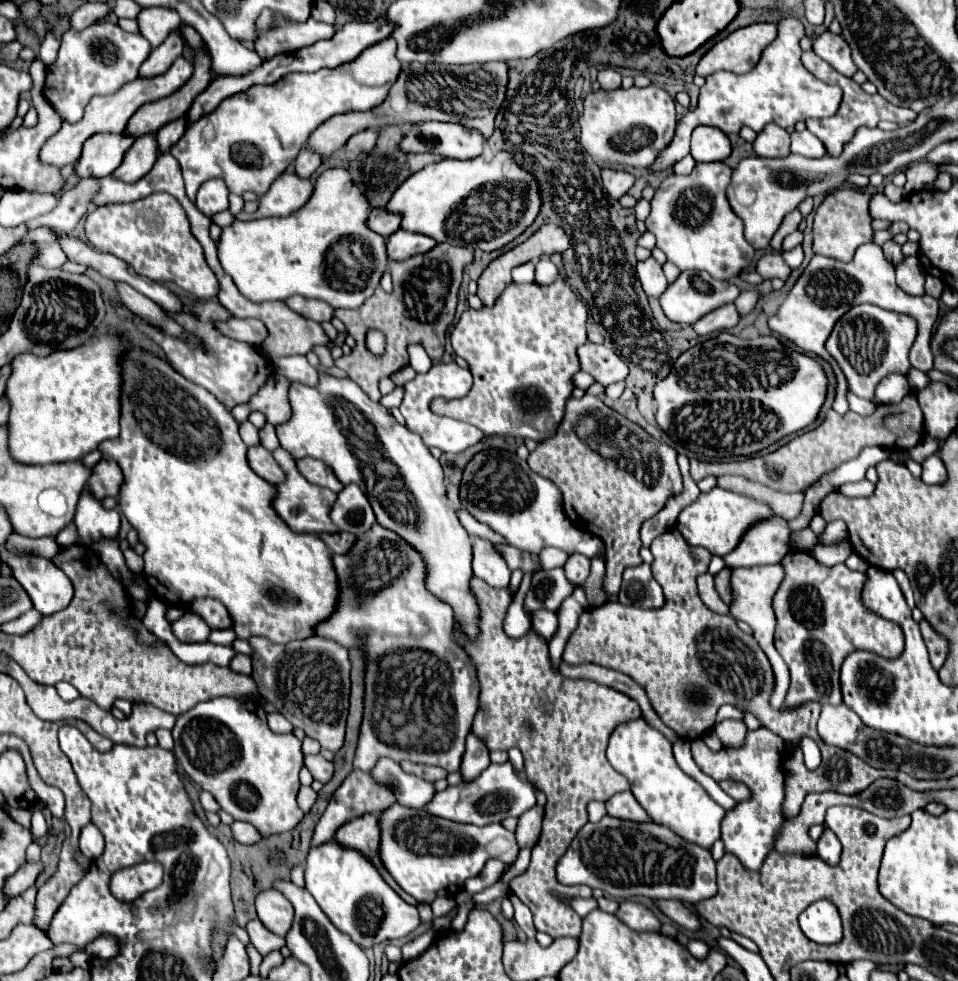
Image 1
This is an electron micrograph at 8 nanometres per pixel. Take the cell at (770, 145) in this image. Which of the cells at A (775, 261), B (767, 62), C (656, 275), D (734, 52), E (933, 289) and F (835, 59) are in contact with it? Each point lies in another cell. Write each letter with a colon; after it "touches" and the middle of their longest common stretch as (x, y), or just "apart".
A: apart
B: touches (772, 123)
C: apart
D: apart
E: apart
F: apart

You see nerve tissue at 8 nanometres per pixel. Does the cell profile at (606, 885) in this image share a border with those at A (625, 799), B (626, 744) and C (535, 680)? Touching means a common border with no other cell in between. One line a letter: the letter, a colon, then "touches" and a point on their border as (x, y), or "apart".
A: touches (628, 819)
B: touches (681, 836)
C: touches (559, 859)

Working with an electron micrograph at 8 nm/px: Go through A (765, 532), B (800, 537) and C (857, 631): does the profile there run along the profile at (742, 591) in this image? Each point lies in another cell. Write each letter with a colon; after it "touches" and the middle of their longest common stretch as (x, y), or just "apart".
A: touches (755, 565)
B: apart
C: touches (774, 634)

